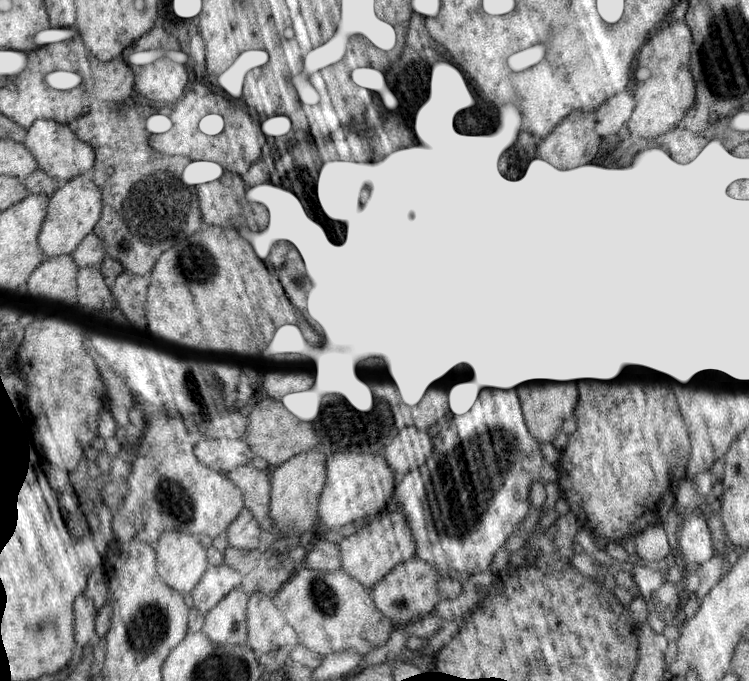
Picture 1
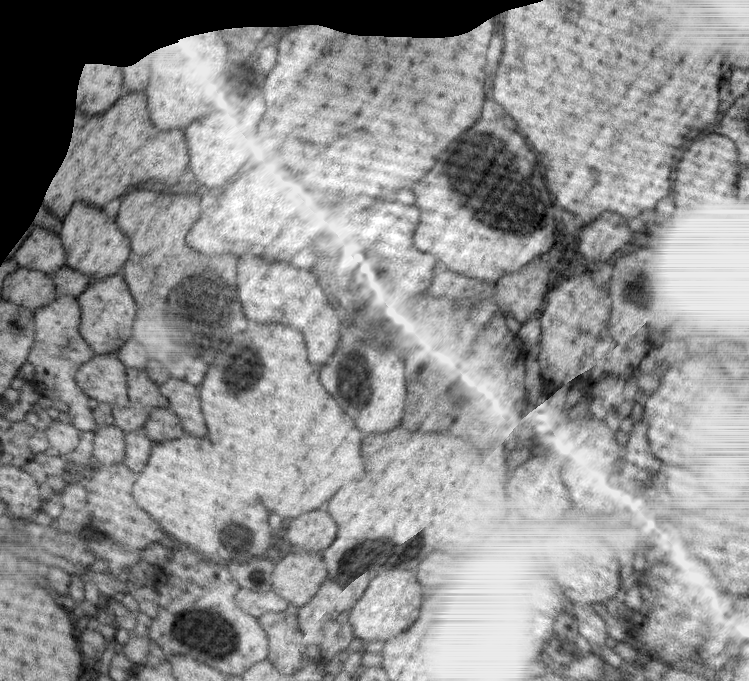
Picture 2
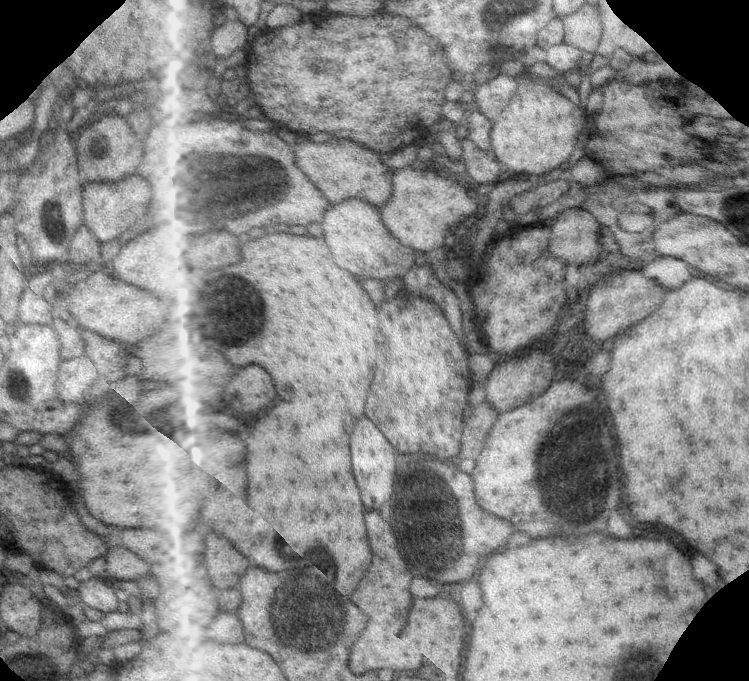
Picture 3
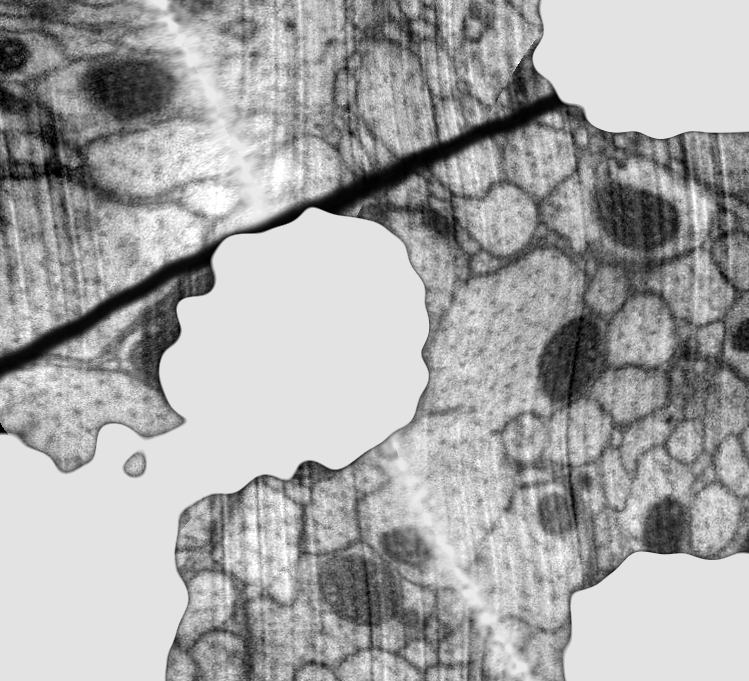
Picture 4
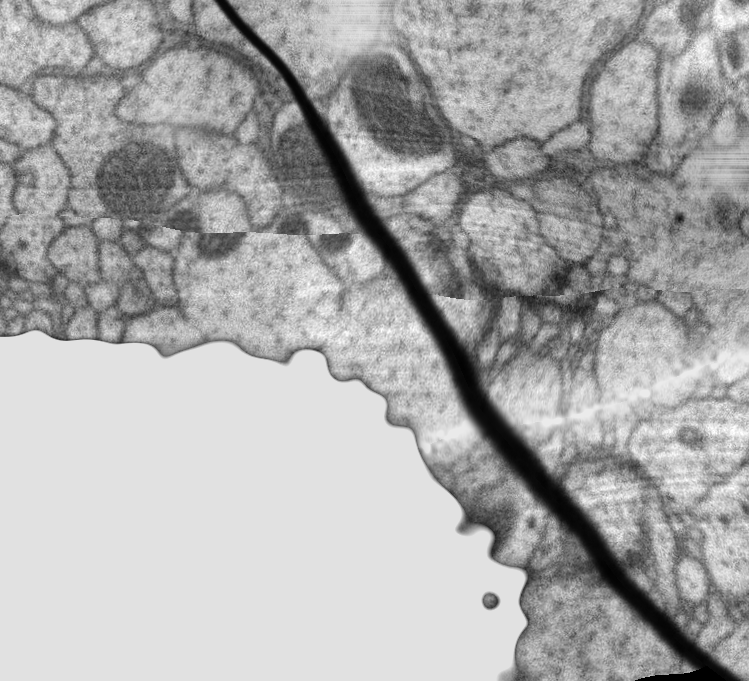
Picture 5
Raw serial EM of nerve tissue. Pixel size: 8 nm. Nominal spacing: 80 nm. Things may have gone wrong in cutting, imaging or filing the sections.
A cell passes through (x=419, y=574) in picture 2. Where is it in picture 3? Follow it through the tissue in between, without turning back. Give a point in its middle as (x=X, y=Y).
(x=212, y=250)

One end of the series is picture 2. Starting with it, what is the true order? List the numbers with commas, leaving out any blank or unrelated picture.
2, 5, 4, 1, 3

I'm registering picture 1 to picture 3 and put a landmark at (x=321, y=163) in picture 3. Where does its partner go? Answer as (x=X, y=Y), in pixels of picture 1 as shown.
(x=545, y=409)

